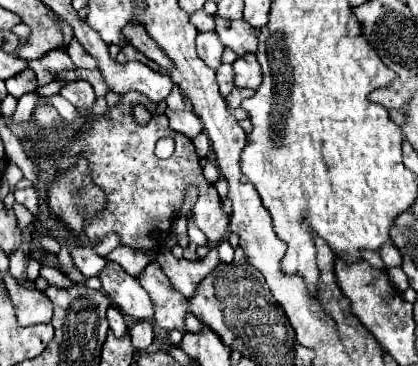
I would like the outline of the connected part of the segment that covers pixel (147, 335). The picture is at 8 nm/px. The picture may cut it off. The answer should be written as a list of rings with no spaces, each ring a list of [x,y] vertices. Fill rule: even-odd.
[[[139,320],[133,328],[131,328],[131,342],[133,342],[133,348],[137,350],[145,350],[153,338],[155,338],[155,328],[149,320]]]

